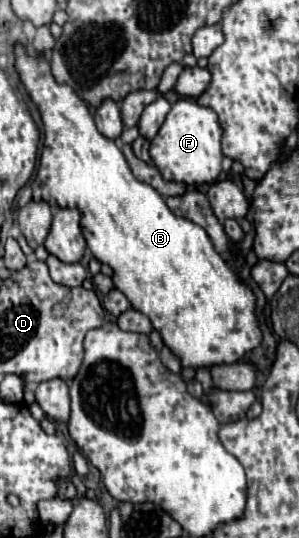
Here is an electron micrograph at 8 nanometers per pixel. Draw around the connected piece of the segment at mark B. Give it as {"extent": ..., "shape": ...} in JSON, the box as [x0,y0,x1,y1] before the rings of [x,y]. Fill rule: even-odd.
{"extent":[16,45,262,369],"shape":[[[16,45],[16,67],[44,121],[46,139],[38,175],[32,183],[34,201],[46,201],[50,207],[78,207],[82,211],[82,233],[86,245],[100,263],[112,267],[114,287],[128,297],[134,309],[150,319],[152,327],[160,333],[164,345],[180,359],[182,367],[210,369],[214,365],[242,361],[246,353],[262,343],[262,329],[258,325],[256,297],[252,289],[242,283],[238,273],[226,259],[222,259],[200,225],[184,217],[176,217],[152,185],[134,177],[118,145],[98,133],[88,105],[72,91],[72,87],[54,81],[46,57],[28,55],[24,47]]]}

